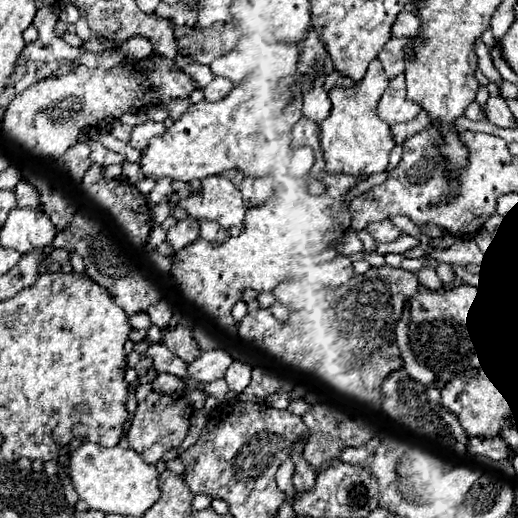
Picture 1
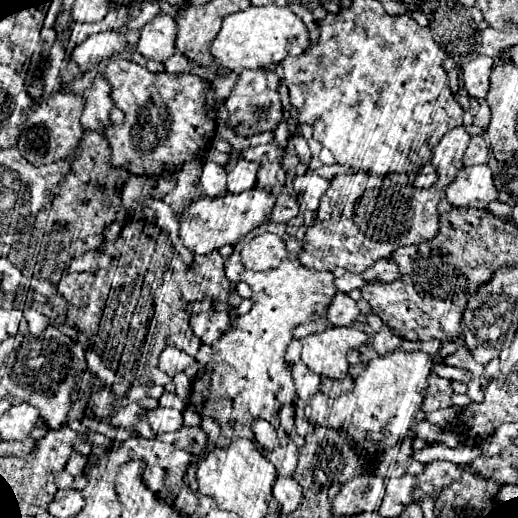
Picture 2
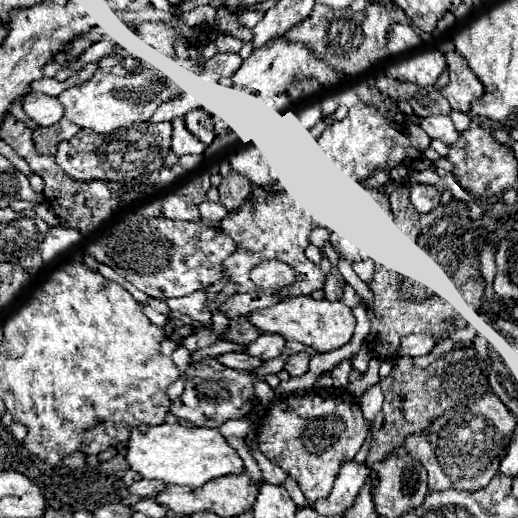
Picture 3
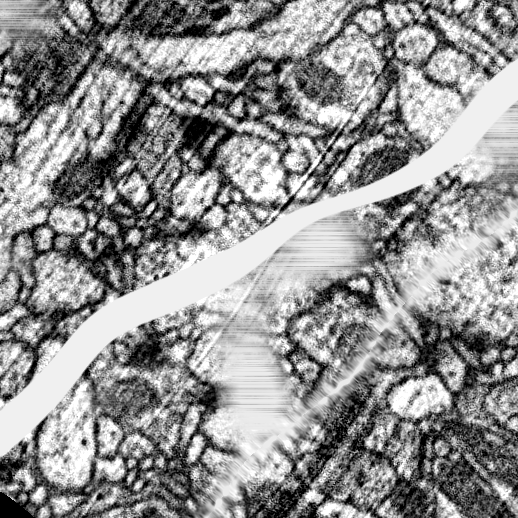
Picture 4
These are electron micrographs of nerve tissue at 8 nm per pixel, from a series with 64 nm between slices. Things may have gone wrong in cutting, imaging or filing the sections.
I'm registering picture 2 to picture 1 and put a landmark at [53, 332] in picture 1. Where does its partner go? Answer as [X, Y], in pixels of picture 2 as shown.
[394, 123]

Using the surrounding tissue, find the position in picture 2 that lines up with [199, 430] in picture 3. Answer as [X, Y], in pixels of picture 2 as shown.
[253, 67]

